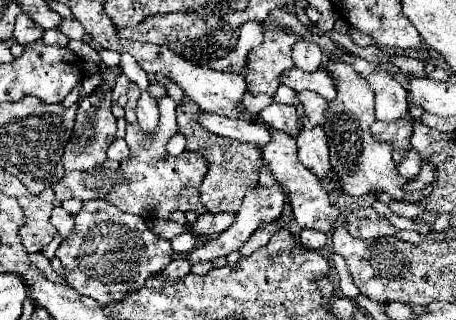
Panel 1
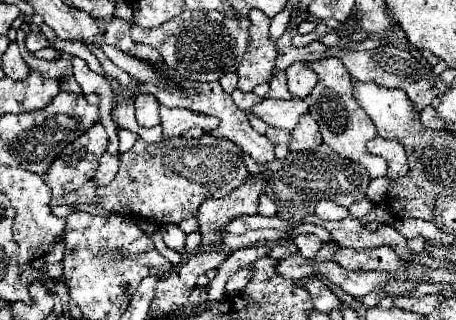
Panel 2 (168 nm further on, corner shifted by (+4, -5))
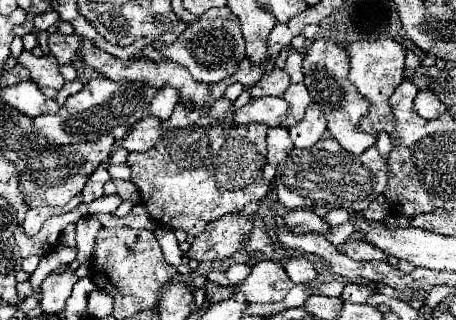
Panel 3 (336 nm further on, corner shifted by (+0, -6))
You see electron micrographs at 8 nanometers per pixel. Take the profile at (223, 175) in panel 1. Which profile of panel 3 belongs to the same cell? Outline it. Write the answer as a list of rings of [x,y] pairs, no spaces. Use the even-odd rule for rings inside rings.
[[[225,215],[209,223],[201,235],[191,243],[187,255],[197,261],[223,261],[241,249],[241,235],[249,231],[249,217]]]

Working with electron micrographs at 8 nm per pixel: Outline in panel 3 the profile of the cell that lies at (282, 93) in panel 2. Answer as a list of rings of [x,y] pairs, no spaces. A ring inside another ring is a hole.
[[[275,67],[269,75],[263,75],[249,91],[251,91],[251,97],[265,97],[265,95],[283,97],[287,87],[289,87],[289,75]]]

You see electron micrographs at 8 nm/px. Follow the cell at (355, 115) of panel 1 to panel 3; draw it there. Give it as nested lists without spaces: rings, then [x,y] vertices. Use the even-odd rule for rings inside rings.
[[[315,39],[305,51],[301,67],[303,67],[303,75],[305,75],[303,83],[307,83],[307,89],[313,97],[313,101],[319,103],[319,107],[323,109],[325,119],[327,119],[327,129],[341,143],[341,147],[347,149],[349,153],[363,153],[365,149],[373,147],[377,137],[357,131],[357,123],[369,111],[369,103],[355,91],[353,83],[347,77],[349,75],[349,55],[347,55],[345,47],[331,39]]]

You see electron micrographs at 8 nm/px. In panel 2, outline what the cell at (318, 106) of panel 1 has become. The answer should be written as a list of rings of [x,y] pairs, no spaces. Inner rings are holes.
[[[263,98],[257,106],[253,106],[253,114],[259,116],[263,122],[275,128],[293,130],[299,124],[299,118],[309,112],[305,100],[291,98],[291,100],[271,100]]]

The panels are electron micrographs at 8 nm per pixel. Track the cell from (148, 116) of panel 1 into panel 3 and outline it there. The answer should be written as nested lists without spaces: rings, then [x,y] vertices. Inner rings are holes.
[[[163,87],[155,93],[151,101],[150,113],[152,116],[167,120],[177,103],[179,103],[179,91],[173,87]]]

